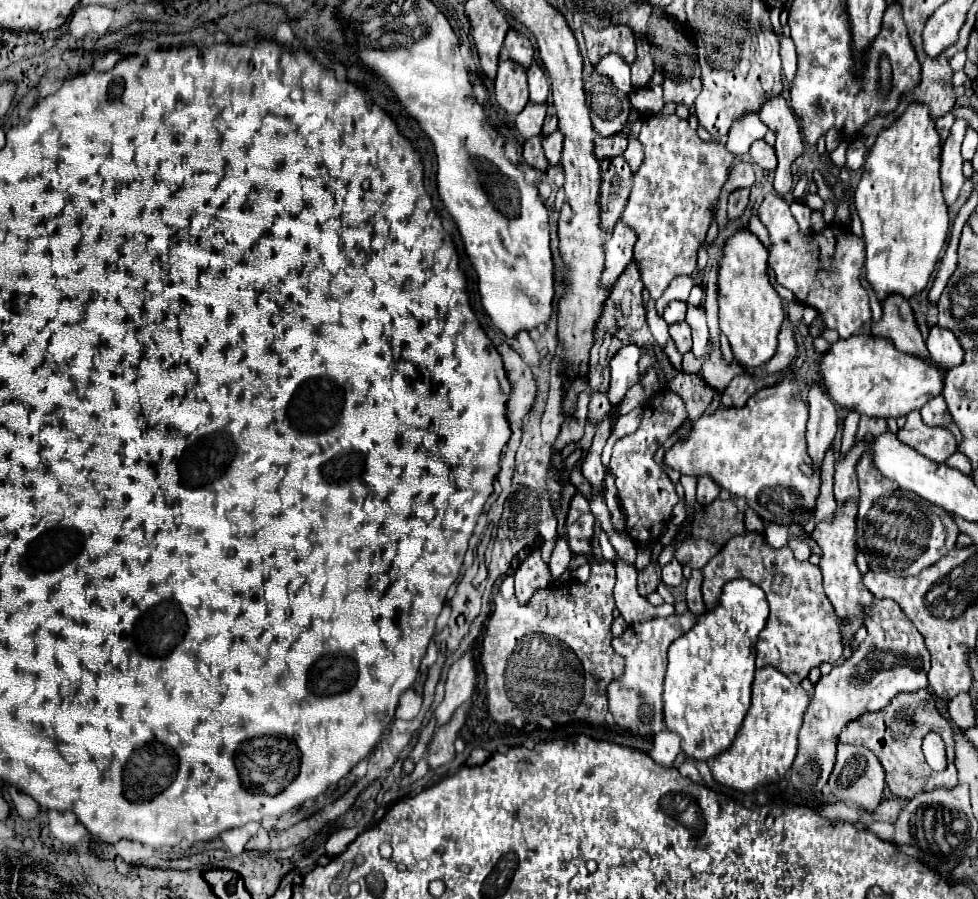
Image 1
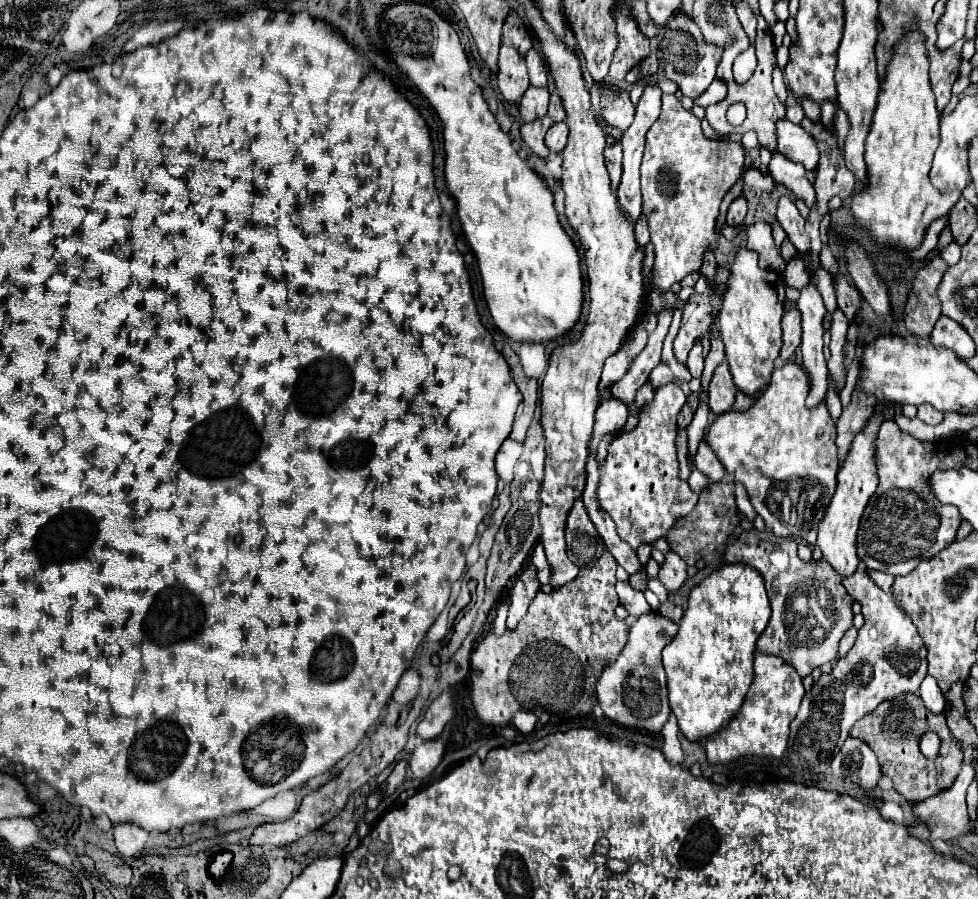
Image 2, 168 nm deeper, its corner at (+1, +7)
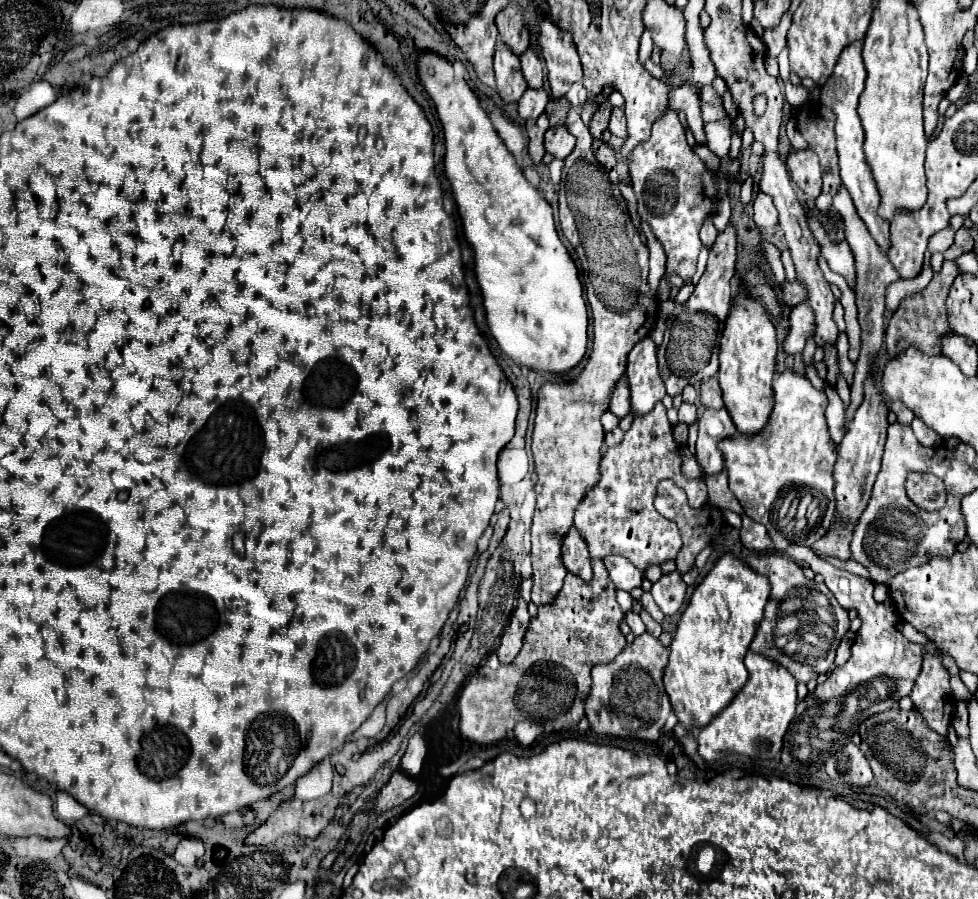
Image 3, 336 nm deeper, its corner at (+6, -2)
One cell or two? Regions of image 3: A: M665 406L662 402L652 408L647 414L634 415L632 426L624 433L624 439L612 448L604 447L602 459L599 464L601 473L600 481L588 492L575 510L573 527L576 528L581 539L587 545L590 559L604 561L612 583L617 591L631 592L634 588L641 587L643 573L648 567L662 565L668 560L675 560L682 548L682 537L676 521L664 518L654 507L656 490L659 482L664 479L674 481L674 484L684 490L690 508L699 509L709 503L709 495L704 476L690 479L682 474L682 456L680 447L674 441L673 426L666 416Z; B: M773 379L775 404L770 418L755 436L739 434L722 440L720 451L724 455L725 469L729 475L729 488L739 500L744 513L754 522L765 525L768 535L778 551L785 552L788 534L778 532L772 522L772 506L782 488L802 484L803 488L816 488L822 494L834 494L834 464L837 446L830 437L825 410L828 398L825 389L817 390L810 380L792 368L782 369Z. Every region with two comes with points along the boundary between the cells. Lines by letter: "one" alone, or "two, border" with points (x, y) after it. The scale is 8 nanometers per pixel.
A: two, border (602, 559), (609, 554), (619, 554), (642, 573)
B: one

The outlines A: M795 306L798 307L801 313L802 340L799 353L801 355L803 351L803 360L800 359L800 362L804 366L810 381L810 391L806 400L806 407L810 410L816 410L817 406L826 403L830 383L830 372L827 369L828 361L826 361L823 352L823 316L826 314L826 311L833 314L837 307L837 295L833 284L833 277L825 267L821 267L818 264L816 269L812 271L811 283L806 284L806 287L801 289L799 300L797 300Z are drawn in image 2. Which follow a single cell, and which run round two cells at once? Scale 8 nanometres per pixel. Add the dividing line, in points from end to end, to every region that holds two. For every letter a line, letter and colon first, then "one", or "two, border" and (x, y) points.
A: two, border (811, 282), (820, 294), (826, 310)

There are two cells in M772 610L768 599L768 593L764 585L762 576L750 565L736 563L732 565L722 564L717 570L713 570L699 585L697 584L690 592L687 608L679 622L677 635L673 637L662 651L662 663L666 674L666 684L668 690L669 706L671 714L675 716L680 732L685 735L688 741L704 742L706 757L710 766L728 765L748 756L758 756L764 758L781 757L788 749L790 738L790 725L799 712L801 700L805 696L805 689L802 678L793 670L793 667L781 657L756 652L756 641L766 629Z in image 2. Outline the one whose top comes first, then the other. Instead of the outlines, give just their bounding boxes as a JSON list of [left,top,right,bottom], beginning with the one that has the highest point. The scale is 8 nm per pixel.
[[662,564,772,742],[704,652,805,766]]

